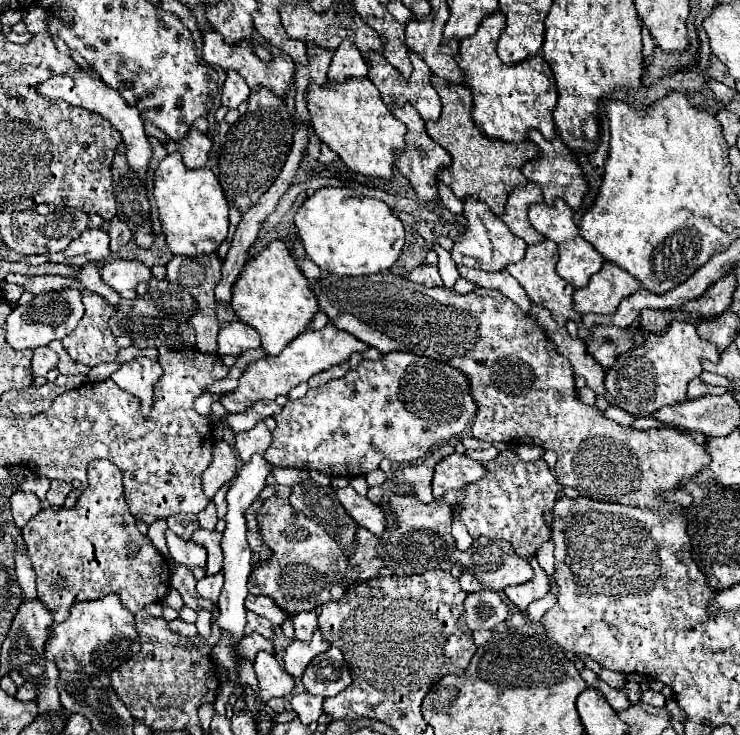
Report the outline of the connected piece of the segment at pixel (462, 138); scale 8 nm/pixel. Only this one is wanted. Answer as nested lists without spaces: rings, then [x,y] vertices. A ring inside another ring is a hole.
[[[432,75],[432,85],[438,89],[442,101],[442,115],[438,121],[428,121],[426,131],[438,145],[442,145],[452,155],[452,165],[448,169],[442,169],[438,173],[438,179],[452,189],[456,199],[464,201],[466,197],[476,197],[484,201],[492,209],[492,213],[502,217],[510,191],[524,185],[522,167],[528,161],[538,159],[540,149],[532,141],[524,141],[524,145],[508,145],[500,139],[490,139],[488,135],[484,135],[472,119],[474,99],[472,91],[466,85],[448,83],[436,75]]]

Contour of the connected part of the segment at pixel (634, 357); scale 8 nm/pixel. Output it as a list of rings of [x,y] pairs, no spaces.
[[[674,321],[662,335],[646,335],[646,343],[622,353],[616,363],[606,371],[606,391],[612,395],[614,405],[630,415],[654,413],[662,405],[676,405],[686,399],[686,385],[702,373],[702,359],[718,361],[716,345],[702,339],[692,323]]]

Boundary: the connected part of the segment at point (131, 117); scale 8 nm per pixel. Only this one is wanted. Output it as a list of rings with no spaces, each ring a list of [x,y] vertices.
[[[78,69],[76,73],[72,75],[56,75],[52,79],[48,79],[46,83],[42,83],[38,87],[38,91],[44,95],[44,97],[50,97],[50,99],[64,99],[68,101],[70,105],[78,105],[78,107],[86,107],[98,115],[102,115],[104,119],[108,119],[120,133],[122,133],[122,139],[126,143],[126,157],[128,157],[128,165],[130,169],[140,177],[142,185],[146,187],[146,171],[148,171],[148,163],[152,159],[152,145],[144,133],[144,125],[142,125],[142,119],[140,119],[140,113],[134,105],[130,105],[128,101],[124,101],[124,97],[120,93],[116,93],[116,89],[104,85],[100,81],[100,75],[98,73],[86,73],[84,69]]]

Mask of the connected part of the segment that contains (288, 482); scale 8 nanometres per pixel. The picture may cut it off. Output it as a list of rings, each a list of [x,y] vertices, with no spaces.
[[[274,468],[272,475],[277,483],[292,487],[300,481],[305,481],[309,477],[309,472],[294,468]]]

